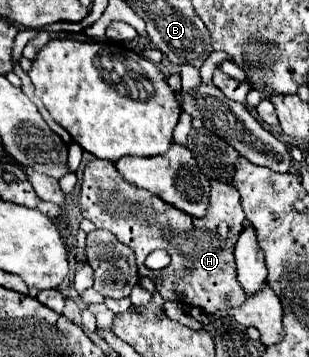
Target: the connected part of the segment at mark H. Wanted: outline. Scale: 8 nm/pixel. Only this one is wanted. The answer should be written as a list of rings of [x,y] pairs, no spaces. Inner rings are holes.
[[[92,159],[84,169],[78,205],[82,217],[90,219],[96,229],[112,231],[122,243],[134,249],[140,277],[150,277],[156,285],[156,291],[166,301],[196,305],[204,313],[212,315],[220,309],[230,309],[244,303],[244,293],[240,293],[240,283],[236,283],[234,245],[246,219],[240,205],[240,195],[230,185],[212,185],[212,197],[222,197],[222,203],[210,203],[204,219],[192,219],[190,215],[182,215],[182,211],[176,211],[172,205],[164,203],[150,191],[138,189],[136,185],[128,183],[118,173],[114,163]],[[222,221],[228,223],[228,239],[222,239],[218,235],[218,225]],[[154,249],[164,249],[172,257],[168,267],[150,271],[144,265],[146,257]]]

